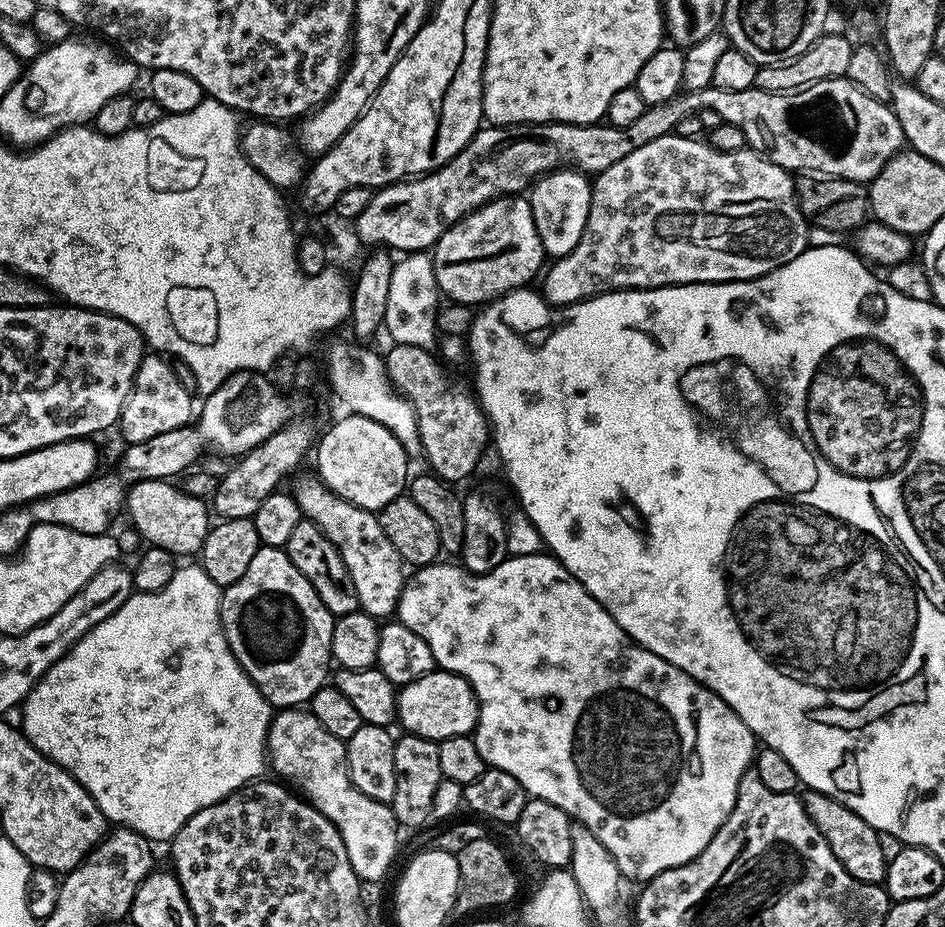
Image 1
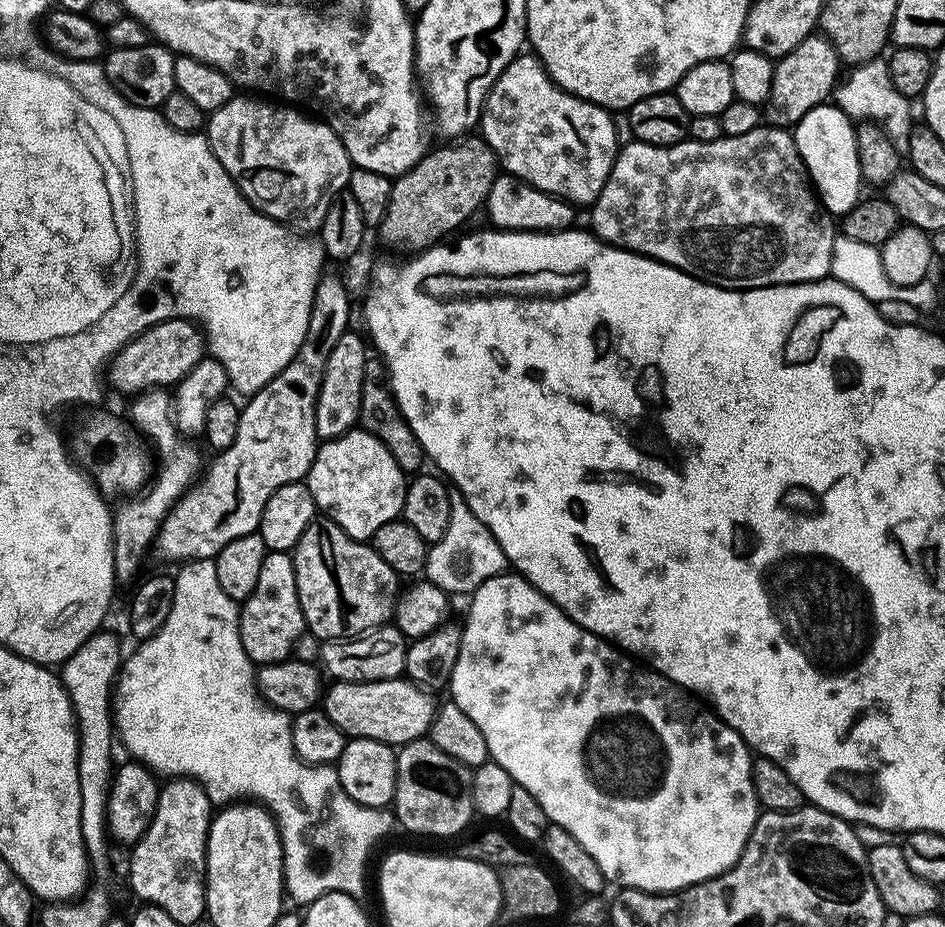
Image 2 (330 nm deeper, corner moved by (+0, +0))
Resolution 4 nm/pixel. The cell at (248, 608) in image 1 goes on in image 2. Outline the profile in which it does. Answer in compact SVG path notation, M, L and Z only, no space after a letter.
M269 552L258 573L254 594L240 608L240 637L253 665L276 664L293 655L297 640L306 632L294 562L286 552Z

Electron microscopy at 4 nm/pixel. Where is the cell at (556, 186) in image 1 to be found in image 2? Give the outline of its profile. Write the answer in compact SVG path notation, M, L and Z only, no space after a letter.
M521 54L506 66L506 70L494 82L480 113L479 131L482 138L493 152L499 167L509 176L524 180L543 192L568 201L573 206L591 206L596 203L602 186L616 161L616 124L612 121L613 113L607 108L599 108L577 96L570 95L564 88L559 88L548 77L544 65L532 54Z

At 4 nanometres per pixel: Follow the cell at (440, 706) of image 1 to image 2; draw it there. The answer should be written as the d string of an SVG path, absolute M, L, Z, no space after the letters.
M407 679L375 680L355 684L349 680L333 683L323 693L322 711L343 730L345 737L381 740L383 744L403 746L419 740L432 727L437 701L432 701L421 685Z

